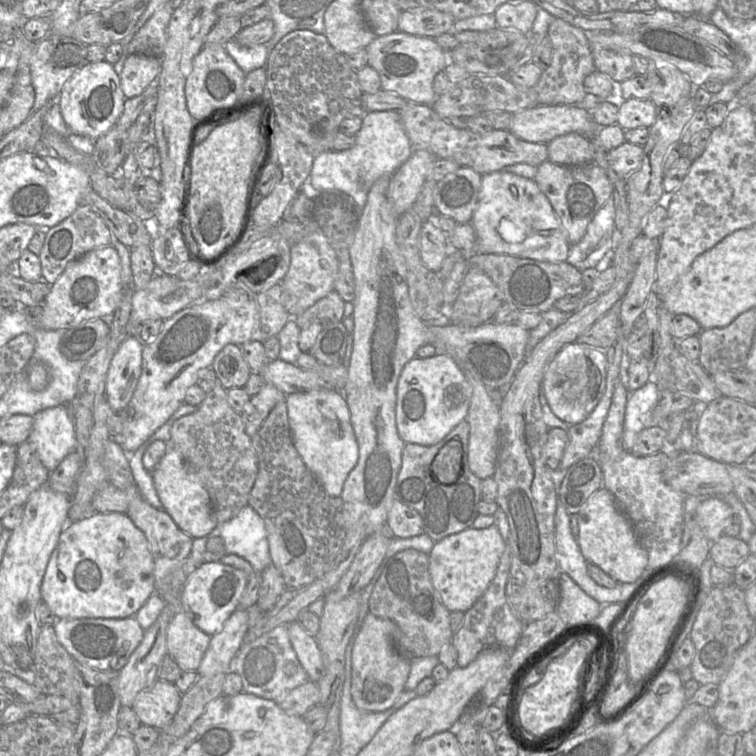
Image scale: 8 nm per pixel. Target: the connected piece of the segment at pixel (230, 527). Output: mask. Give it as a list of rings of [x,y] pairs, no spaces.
[[[249,504],[244,506],[235,517],[218,524],[209,535],[193,539],[190,556],[200,560],[202,564],[218,562],[228,554],[244,558],[257,572],[263,571],[272,564],[264,521]]]

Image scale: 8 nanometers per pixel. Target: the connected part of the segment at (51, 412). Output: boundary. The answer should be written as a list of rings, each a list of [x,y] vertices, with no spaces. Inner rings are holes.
[[[61,405],[39,411],[33,417],[28,440],[35,445],[40,460],[51,472],[76,450],[73,414],[66,405]]]

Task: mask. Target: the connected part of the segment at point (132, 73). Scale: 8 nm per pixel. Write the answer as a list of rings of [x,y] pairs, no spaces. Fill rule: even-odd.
[[[130,54],[120,74],[120,84],[126,99],[140,95],[158,78],[161,60],[155,56]]]

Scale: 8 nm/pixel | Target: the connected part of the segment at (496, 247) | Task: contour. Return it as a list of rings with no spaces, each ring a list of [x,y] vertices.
[[[504,170],[482,175],[479,200],[471,224],[476,232],[475,253],[505,254],[552,263],[567,260],[570,244],[566,232],[548,198],[540,190],[534,179],[524,178]]]

